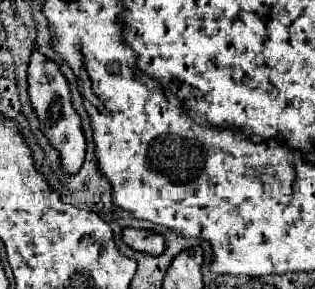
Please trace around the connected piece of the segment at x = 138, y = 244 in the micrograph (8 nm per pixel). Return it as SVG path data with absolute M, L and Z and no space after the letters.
M125 228L123 230L123 242L137 250L137 252L145 252L151 256L159 256L163 252L163 238L155 232L149 230L137 230L137 228Z

